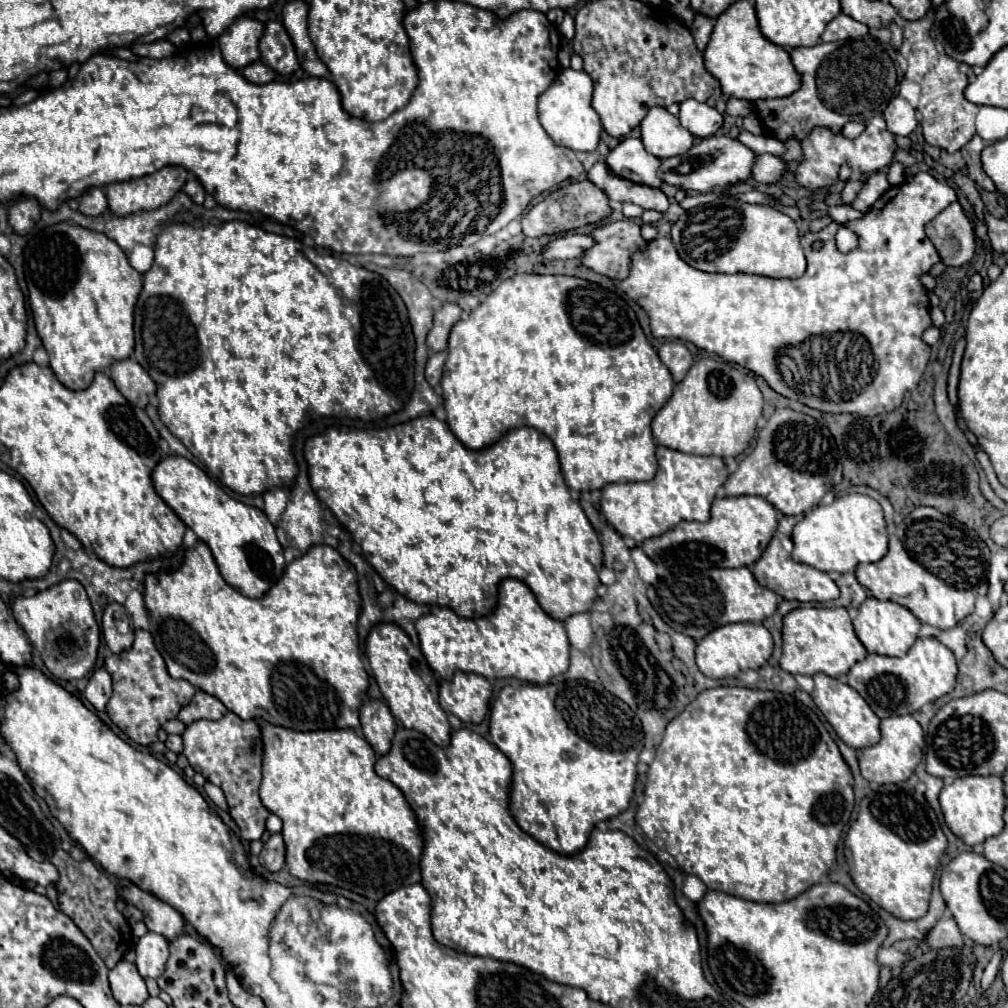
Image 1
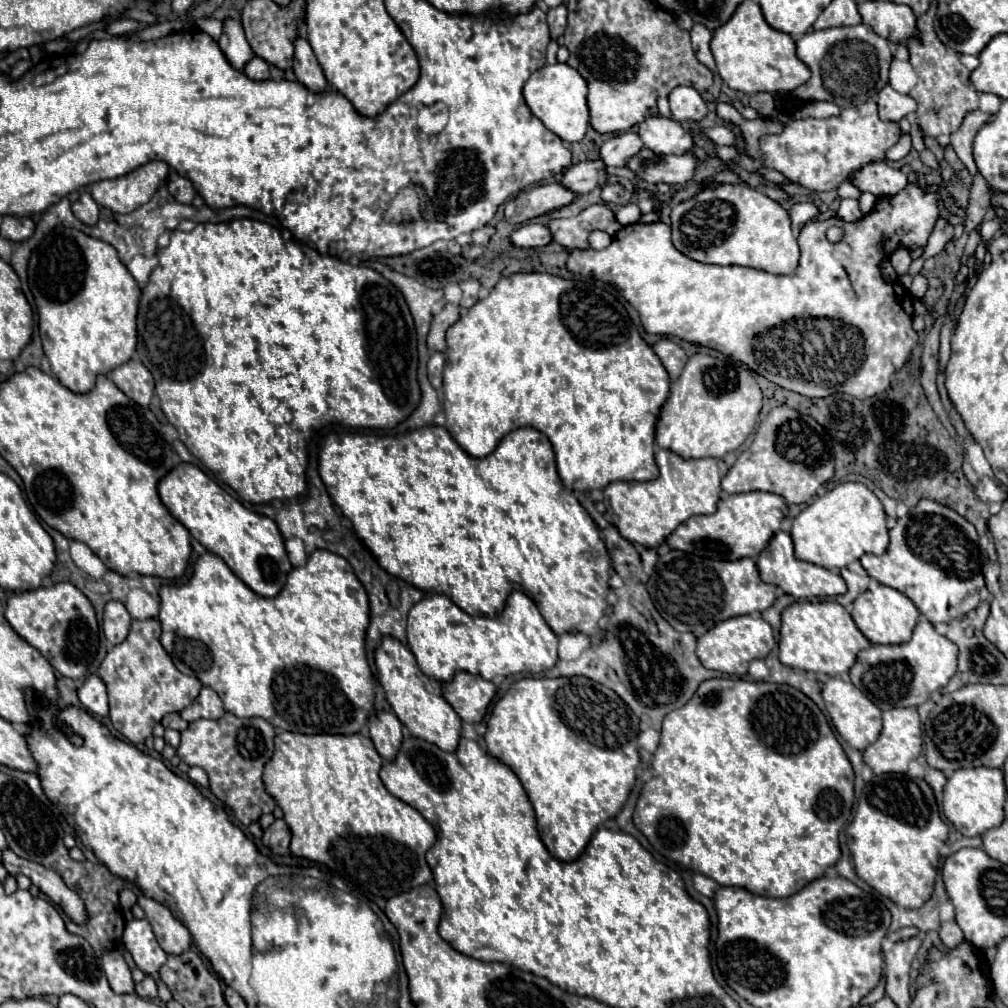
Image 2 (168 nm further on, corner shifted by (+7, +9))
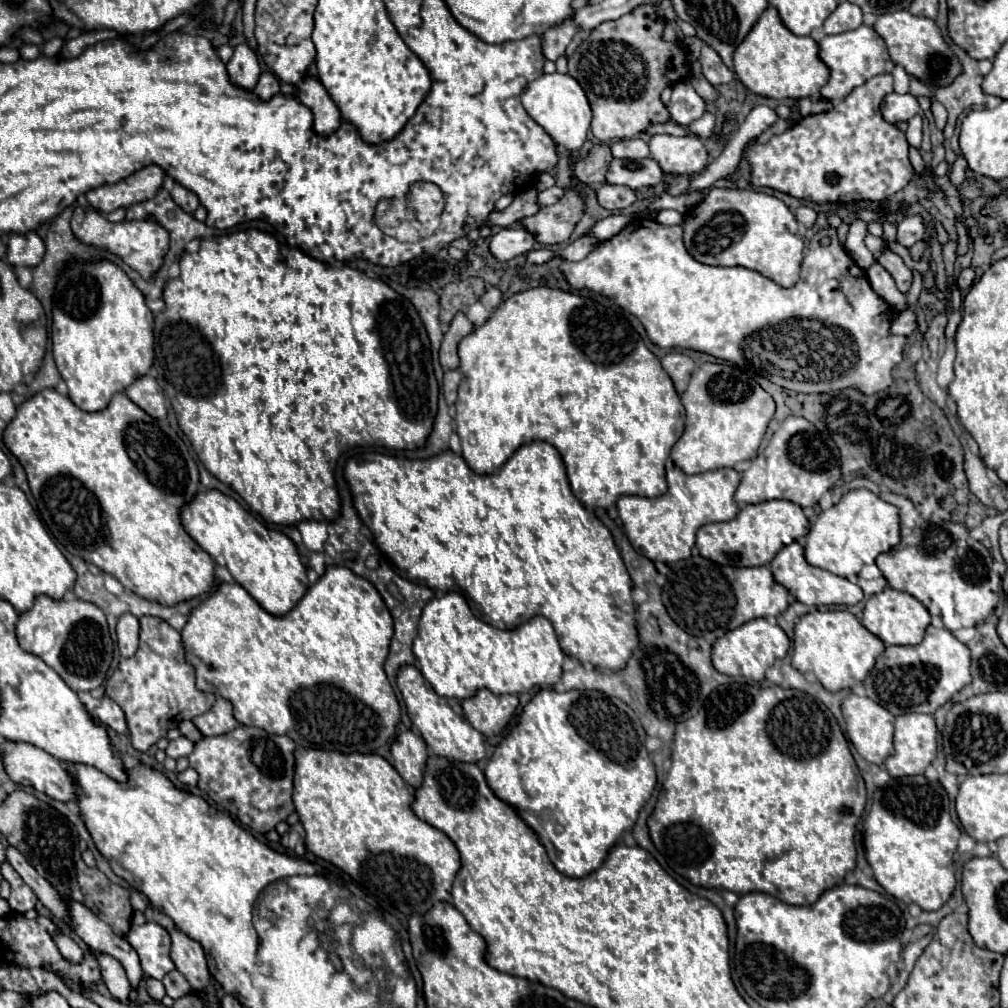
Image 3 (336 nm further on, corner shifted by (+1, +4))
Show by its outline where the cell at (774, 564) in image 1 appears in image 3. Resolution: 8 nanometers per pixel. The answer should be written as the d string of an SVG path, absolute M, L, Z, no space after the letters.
M796 541L778 551L778 555L770 561L770 569L774 573L774 579L780 585L786 585L786 589L794 595L794 599L798 599L804 605L856 605L864 599L864 593L858 585L854 585L848 579L838 577L830 571L810 565L804 557L802 545L798 545Z

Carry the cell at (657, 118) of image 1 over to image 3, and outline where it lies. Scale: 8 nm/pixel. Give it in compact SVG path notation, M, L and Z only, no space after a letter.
M652 135L650 157L668 175L694 175L706 167L708 153L696 135Z

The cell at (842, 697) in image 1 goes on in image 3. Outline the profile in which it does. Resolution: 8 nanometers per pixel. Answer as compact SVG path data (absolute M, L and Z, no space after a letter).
M850 695L846 697L846 701L842 703L842 713L844 713L844 721L846 721L846 729L848 729L848 737L854 743L856 751L874 765L882 765L892 753L894 753L894 745L892 745L892 735L894 735L894 715L890 711L886 711L882 705L878 705L876 701L868 699L868 697L860 697L860 695Z

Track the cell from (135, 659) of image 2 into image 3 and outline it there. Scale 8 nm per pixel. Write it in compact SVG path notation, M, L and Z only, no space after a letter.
M160 617L140 619L140 647L134 657L120 659L118 669L106 681L106 695L126 713L130 741L138 751L148 751L168 729L178 727L184 717L194 719L216 701L214 693L196 689L194 667L186 661L182 635Z

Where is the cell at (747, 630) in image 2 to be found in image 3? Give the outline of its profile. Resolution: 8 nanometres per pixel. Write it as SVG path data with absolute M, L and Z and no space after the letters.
M752 619L732 631L728 631L724 637L720 637L712 647L712 663L714 667L730 677L744 677L752 681L764 681L766 669L774 665L774 661L782 659L790 649L788 635L778 627L768 623L766 619Z

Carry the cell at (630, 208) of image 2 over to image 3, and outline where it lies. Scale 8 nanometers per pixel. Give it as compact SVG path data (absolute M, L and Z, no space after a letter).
M610 215L602 221L596 221L590 229L588 229L588 235L590 237L596 237L598 241L606 241L610 237L614 237L616 233L620 233L626 223L632 221L632 215Z

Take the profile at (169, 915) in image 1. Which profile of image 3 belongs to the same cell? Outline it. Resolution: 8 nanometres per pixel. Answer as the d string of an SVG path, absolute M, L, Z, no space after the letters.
M172 929L170 937L172 937L172 961L176 969L188 979L194 991L206 991L212 979L206 965L204 949L182 931L178 933L176 929Z

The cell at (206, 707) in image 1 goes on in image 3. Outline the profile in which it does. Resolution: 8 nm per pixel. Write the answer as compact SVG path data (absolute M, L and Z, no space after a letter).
M218 697L214 707L206 711L204 715L198 715L192 719L194 725L202 731L204 737L214 737L214 735L224 735L230 733L238 727L238 721L232 715L232 705L230 701Z

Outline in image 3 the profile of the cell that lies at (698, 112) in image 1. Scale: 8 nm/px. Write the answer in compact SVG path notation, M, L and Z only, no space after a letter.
M688 79L678 81L672 87L672 97L666 103L666 109L670 113L670 119L676 121L682 127L688 127L692 121L700 119L706 111L704 99L694 91Z

